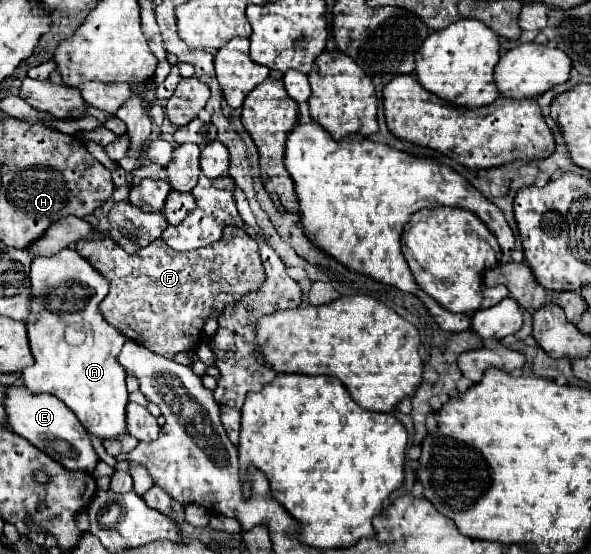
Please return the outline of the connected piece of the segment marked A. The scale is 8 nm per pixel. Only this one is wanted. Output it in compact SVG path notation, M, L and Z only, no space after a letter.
M62 249L54 257L36 257L32 259L30 269L30 315L26 319L30 349L34 355L34 365L26 367L22 377L24 385L34 393L50 393L64 401L86 427L88 433L100 439L112 439L126 433L126 371L118 363L118 353L126 337L100 313L100 301L108 295L110 281L100 275L78 251Z

